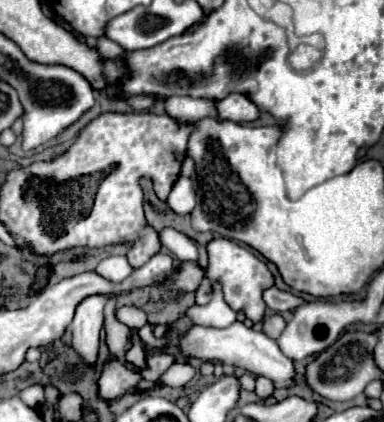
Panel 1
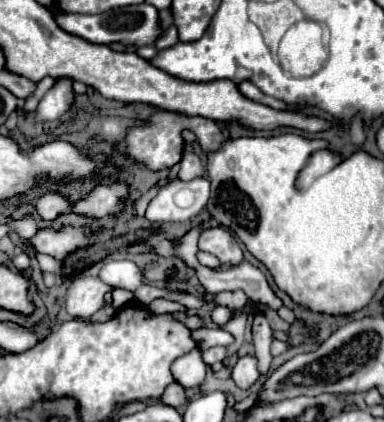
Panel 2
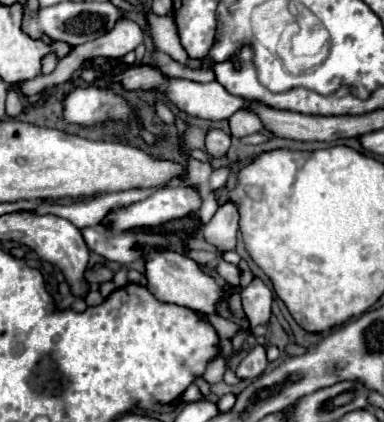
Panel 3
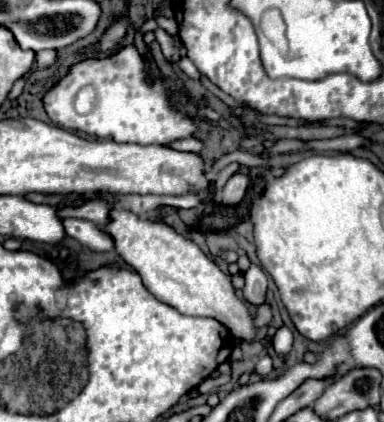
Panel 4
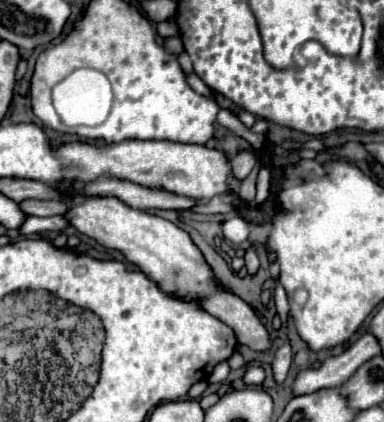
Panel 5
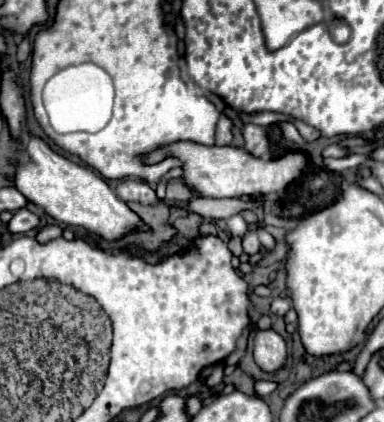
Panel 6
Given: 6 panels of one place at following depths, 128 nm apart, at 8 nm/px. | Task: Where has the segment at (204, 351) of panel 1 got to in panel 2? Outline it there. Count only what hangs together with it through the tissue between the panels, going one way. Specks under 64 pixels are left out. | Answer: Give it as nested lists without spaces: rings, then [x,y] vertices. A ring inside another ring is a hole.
[[[228,291],[213,294],[213,302],[216,305],[226,305],[234,312],[239,312],[248,302],[248,298],[243,291]]]

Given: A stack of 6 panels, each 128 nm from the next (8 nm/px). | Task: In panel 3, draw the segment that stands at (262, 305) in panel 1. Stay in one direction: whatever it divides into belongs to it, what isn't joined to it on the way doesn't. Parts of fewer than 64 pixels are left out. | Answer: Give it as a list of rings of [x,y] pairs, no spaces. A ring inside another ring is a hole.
[[[226,202],[214,214],[214,218],[202,228],[202,238],[216,246],[220,252],[228,252],[236,248],[238,234],[238,212],[236,206]]]

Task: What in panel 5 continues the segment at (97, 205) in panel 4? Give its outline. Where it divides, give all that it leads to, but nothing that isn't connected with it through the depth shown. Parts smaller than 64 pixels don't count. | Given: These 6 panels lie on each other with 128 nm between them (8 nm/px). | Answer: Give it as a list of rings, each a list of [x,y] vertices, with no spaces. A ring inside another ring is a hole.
[[[24,200],[20,204],[24,204],[24,212],[30,216],[64,216],[68,212],[68,204],[60,200]]]

